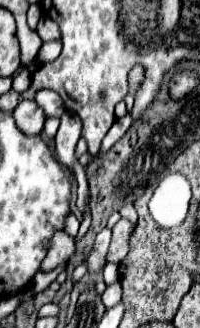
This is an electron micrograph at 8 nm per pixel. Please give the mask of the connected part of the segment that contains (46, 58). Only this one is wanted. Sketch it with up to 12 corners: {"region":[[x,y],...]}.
{"region":[[45,42],[37,58],[41,64],[53,62],[61,52],[61,42]]}

